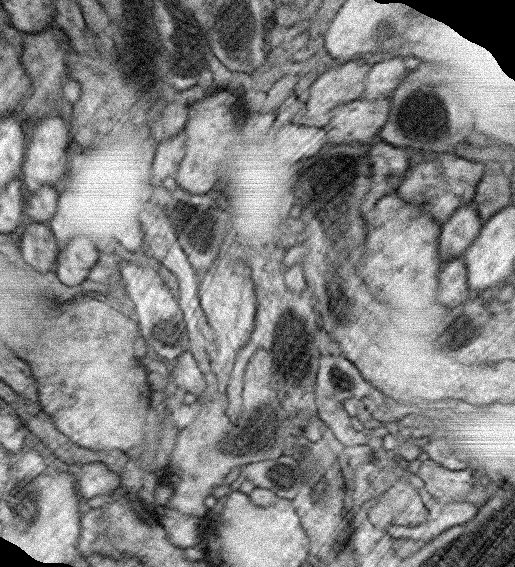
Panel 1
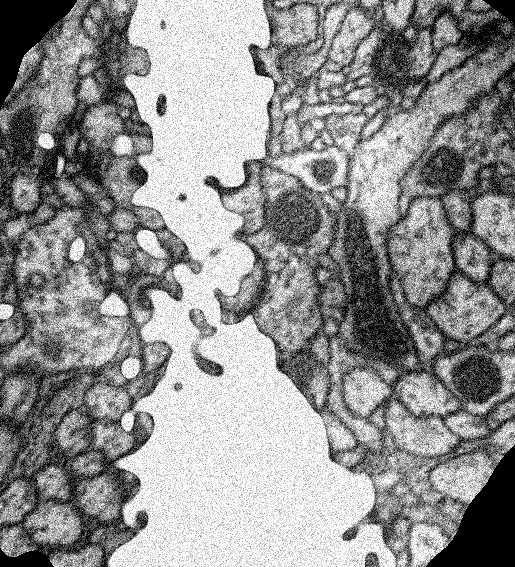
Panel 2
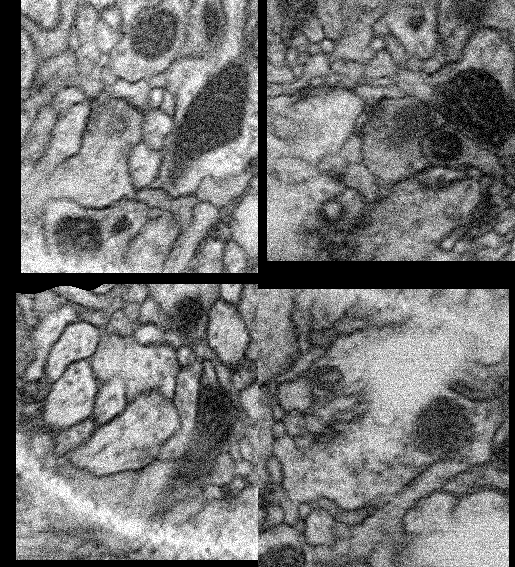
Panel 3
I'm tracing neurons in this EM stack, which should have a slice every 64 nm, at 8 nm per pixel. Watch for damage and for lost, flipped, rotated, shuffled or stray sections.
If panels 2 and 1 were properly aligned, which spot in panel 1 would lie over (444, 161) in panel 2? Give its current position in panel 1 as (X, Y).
(454, 337)

